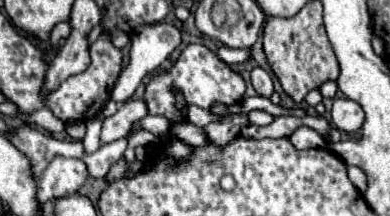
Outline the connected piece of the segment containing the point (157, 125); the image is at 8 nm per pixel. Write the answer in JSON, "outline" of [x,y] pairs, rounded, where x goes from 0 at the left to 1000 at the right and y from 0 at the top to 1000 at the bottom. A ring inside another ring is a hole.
{"outline":[[[369,537],[364,556],[338,574],[333,611],[349,620],[359,602],[379,602],[379,611],[390,611],[400,630],[421,630],[431,611],[431,583],[436,583],[436,565],[426,546],[415,546],[415,537]]]}

